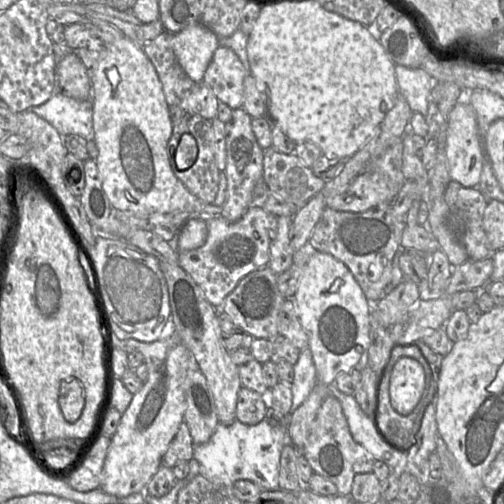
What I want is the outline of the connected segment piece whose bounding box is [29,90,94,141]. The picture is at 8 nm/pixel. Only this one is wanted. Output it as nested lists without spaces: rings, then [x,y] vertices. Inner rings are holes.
[[[57,90],[47,102],[29,110],[51,124],[62,137],[77,134],[87,141],[94,140],[91,98],[80,101]]]

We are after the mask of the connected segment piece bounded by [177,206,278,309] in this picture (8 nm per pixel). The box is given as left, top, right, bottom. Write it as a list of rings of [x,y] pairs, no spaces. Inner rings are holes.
[[[249,206],[244,215],[236,222],[229,222],[222,216],[206,221],[208,236],[205,244],[195,250],[178,252],[179,265],[196,282],[207,301],[220,309],[226,297],[235,289],[238,283],[248,274],[266,267],[269,262],[269,249],[277,231],[278,217],[259,206]]]

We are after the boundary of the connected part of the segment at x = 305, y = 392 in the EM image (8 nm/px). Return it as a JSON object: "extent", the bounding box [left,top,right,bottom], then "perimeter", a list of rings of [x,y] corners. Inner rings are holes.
{"extent":[290,348,317,414],"perimeter":[[[309,348],[301,349],[297,362],[293,365],[294,379],[290,386],[292,392],[292,414],[308,397],[317,384],[316,368]]]}

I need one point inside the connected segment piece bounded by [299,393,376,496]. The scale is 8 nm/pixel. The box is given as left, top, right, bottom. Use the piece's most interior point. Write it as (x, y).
(331, 451)

